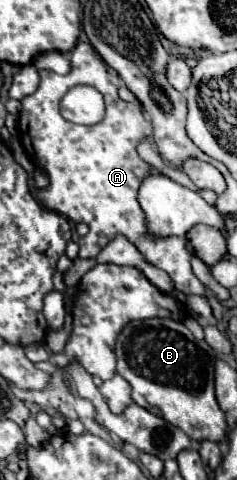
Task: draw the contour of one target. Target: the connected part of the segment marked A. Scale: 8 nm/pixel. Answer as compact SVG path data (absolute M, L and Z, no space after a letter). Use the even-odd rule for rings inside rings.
M77 43L75 45L75 49L71 51L71 67L73 69L67 75L57 75L53 71L39 71L39 87L35 89L35 93L21 99L21 113L19 113L19 121L17 121L19 139L25 147L27 157L39 169L43 169L43 173L51 181L51 185L47 189L37 191L37 199L49 211L55 211L55 213L59 213L59 215L63 215L63 217L67 217L75 223L87 223L89 225L89 233L79 239L79 257L81 259L85 259L85 257L95 259L97 253L109 241L113 241L117 235L123 235L123 237L129 239L129 243L133 243L139 249L139 253L147 259L147 263L155 265L157 269L163 269L173 279L177 291L181 291L181 293L205 293L205 285L191 271L191 255L193 253L187 249L185 237L153 237L147 231L147 217L145 217L145 213L143 213L143 209L137 201L137 191L139 191L139 185L143 183L145 177L161 173L161 171L155 169L153 165L145 163L137 153L137 145L145 137L151 137L151 133L153 133L151 123L143 115L143 109L139 107L139 103L125 103L125 101L119 99L117 85L109 81L105 61L99 57L99 53L95 53L95 49L89 43ZM75 85L95 87L105 97L107 115L97 125L91 125L91 127L89 125L75 125L75 123L61 117L59 101Z

